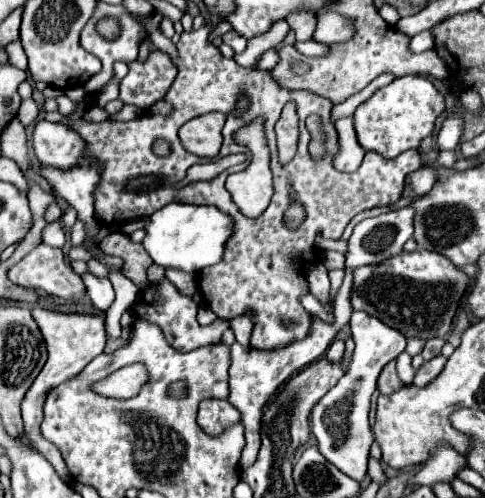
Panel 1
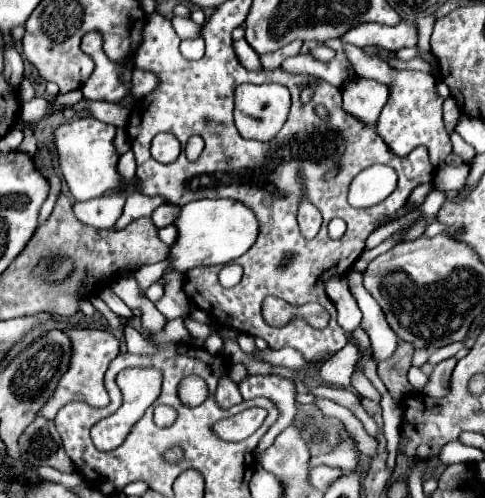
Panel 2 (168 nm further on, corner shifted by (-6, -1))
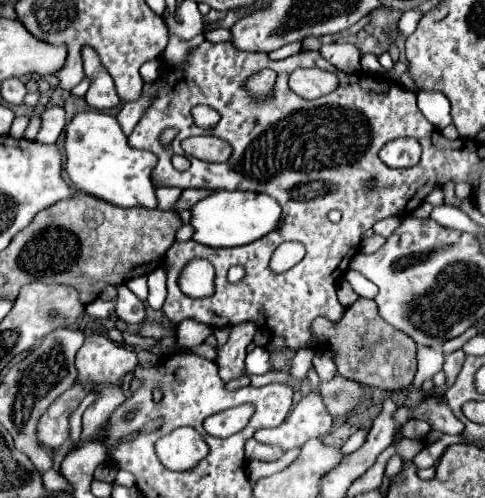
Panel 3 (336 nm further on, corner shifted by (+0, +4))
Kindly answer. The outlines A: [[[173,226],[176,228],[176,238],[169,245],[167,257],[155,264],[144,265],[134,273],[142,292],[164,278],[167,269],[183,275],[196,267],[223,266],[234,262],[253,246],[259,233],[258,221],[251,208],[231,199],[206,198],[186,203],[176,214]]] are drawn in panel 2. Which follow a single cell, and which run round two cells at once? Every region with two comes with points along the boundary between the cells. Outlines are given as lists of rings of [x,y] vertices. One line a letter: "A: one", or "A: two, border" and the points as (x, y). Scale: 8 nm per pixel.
A: one

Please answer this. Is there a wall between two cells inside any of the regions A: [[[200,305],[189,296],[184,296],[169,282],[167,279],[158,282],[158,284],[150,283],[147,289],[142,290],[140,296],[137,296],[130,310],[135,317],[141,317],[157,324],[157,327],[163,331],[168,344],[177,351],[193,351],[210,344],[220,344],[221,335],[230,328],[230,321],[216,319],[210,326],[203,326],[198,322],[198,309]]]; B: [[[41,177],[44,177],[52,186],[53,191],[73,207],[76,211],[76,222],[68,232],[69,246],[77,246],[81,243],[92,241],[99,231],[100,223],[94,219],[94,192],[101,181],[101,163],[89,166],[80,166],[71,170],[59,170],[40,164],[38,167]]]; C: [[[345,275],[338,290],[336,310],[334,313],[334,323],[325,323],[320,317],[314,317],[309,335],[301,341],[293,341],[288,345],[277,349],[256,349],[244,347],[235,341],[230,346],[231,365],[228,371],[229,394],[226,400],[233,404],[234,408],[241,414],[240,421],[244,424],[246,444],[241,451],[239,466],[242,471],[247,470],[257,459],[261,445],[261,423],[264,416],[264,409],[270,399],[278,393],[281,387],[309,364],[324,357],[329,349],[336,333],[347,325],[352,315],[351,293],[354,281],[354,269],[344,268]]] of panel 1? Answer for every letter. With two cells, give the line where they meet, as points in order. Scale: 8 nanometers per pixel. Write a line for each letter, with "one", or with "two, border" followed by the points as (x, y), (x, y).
A: one
B: two, border (76, 219), (79, 218), (85, 224), (85, 238), (87, 240)
C: one

